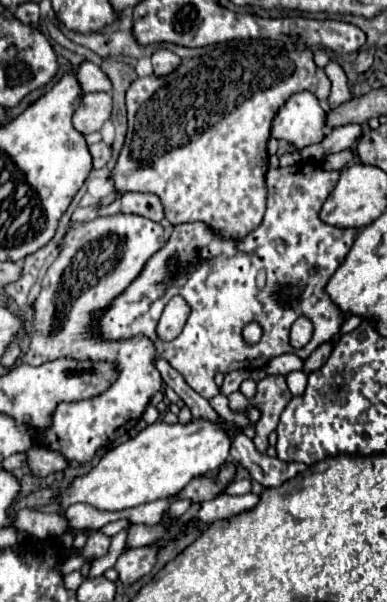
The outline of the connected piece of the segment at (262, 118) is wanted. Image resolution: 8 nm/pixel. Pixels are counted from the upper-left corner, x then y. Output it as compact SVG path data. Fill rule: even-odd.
M248 40L248 42L226 42L224 46L214 48L210 54L200 56L200 58L190 58L190 60L182 60L182 64L178 66L178 70L174 70L168 76L162 78L136 78L132 82L132 86L126 92L126 106L128 106L128 134L126 134L126 142L124 148L120 152L118 164L114 168L114 184L118 188L118 194L124 192L152 192L156 196L160 196L162 204L164 204L164 214L172 224L182 224L182 222L196 222L202 220L206 222L212 230L222 232L224 238L244 238L250 230L254 230L256 226L260 226L264 210L266 210L266 170L268 170L268 138L270 138L270 126L272 126L272 118L278 112L278 108L294 94L300 90L308 90L312 92L320 102L326 102L328 94L330 94L330 78L326 76L326 72L322 68L318 68L312 60L312 52L310 50L302 50L302 52L290 52L286 58L280 58L280 48L276 46L266 46L264 42L258 40Z

